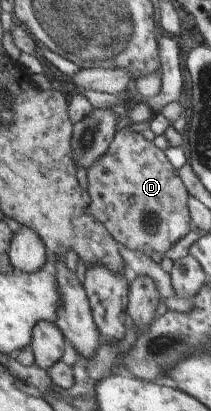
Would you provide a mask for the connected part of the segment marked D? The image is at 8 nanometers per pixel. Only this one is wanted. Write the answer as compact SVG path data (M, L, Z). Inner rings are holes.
M121 129L114 133L107 151L86 170L89 205L87 214L96 219L110 236L128 250L145 255L152 252L164 254L176 241L193 230L187 209L187 188L183 185L178 171L164 157L164 153L152 141L142 138L140 133Z

